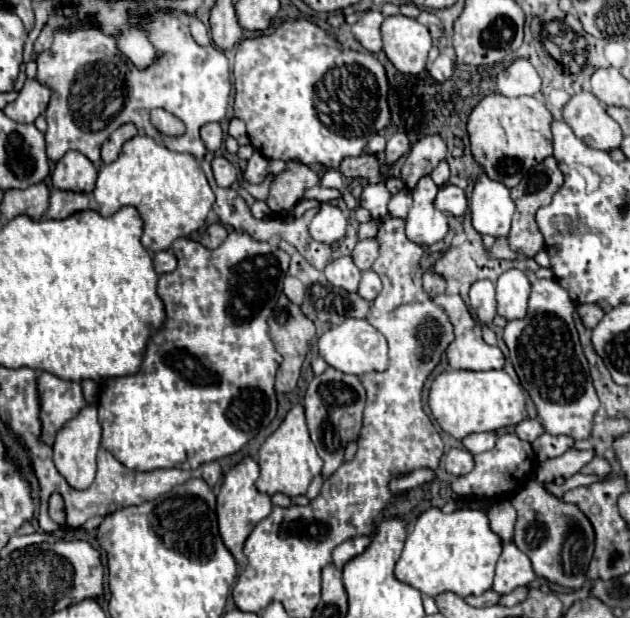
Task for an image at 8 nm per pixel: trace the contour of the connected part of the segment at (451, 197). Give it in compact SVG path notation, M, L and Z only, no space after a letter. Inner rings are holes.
M444 185L438 189L438 195L434 199L434 207L444 211L446 215L464 215L468 209L466 195L460 187L456 185Z

